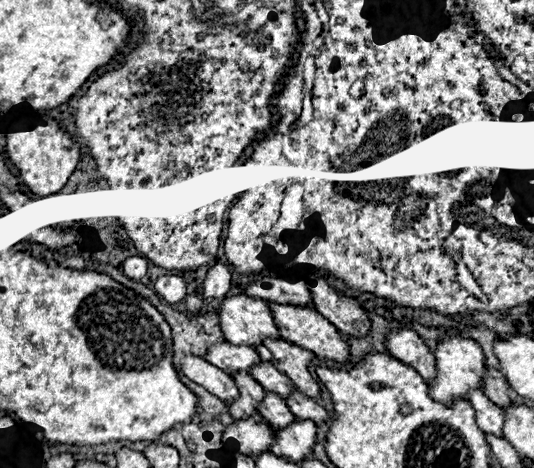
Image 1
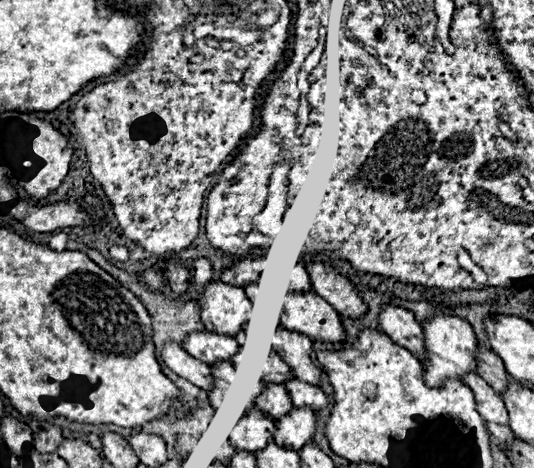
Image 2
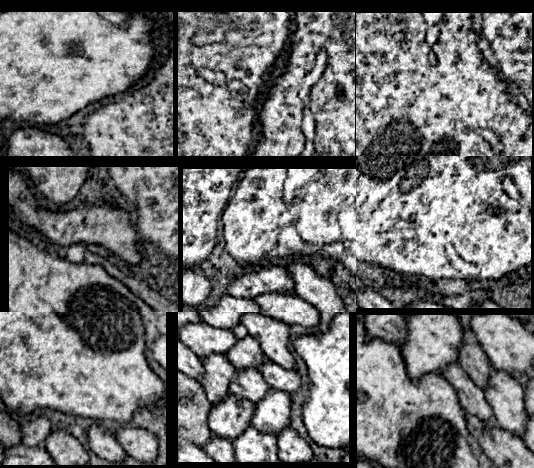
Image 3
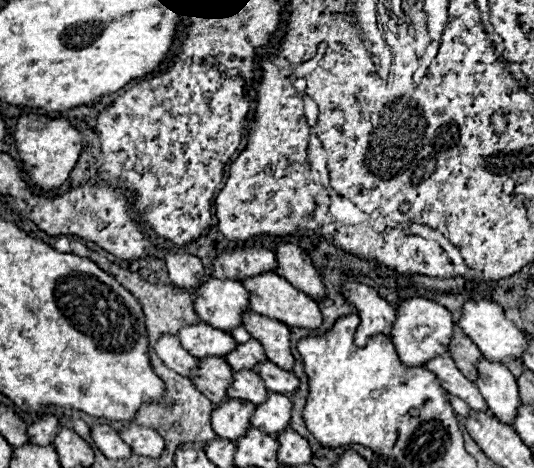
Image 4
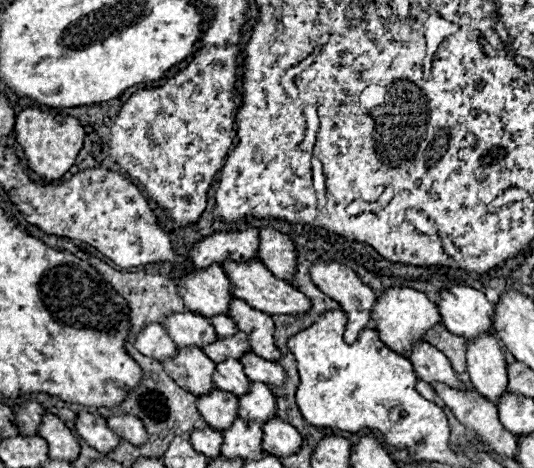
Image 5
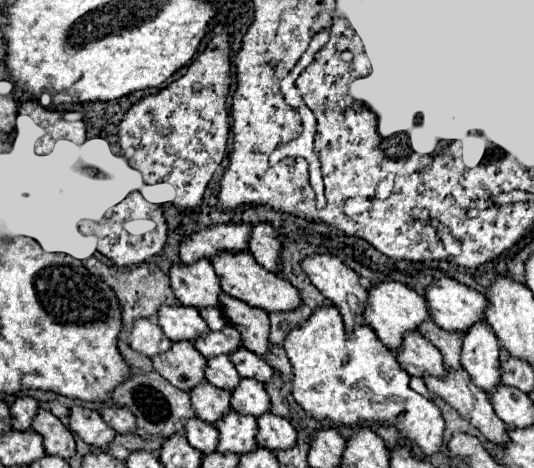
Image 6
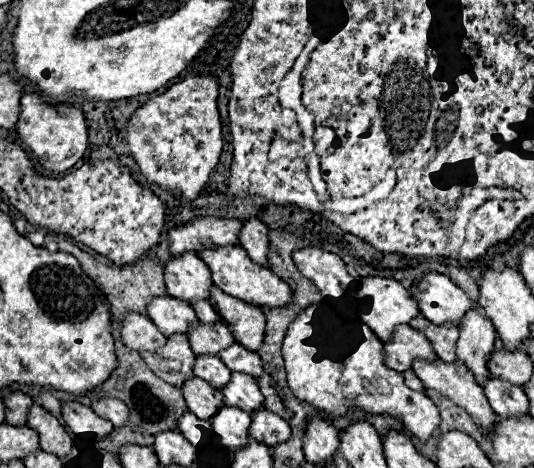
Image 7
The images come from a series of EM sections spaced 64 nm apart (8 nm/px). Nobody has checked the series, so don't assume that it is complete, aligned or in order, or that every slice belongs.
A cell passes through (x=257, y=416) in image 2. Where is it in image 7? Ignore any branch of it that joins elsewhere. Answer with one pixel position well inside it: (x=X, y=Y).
(x=202, y=400)

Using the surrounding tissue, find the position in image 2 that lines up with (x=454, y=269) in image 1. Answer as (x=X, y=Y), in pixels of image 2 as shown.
(x=455, y=250)

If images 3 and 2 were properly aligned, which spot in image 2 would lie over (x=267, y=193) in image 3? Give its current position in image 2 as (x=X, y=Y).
(x=248, y=176)

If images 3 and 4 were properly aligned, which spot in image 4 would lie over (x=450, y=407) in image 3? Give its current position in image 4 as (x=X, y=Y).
(x=449, y=404)

